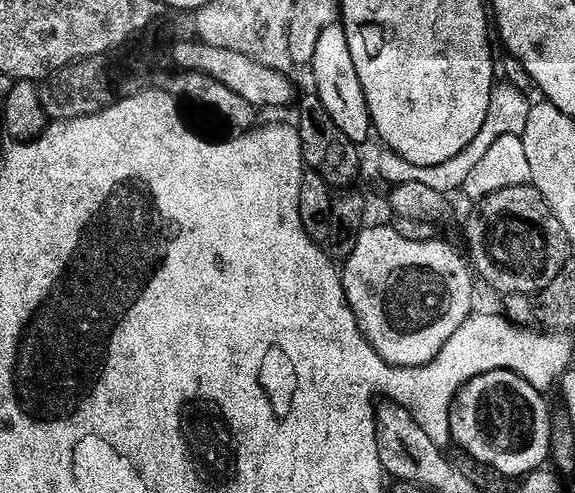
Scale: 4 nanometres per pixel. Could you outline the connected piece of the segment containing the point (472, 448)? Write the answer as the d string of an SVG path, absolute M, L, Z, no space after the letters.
M502 368L481 374L460 390L452 407L452 441L477 462L502 476L527 477L542 469L552 455L553 417L547 409L547 399L516 372Z

